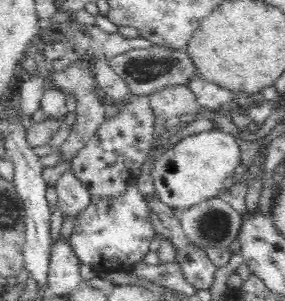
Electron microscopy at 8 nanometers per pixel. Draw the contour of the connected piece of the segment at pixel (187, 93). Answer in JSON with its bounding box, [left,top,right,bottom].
[149,85,203,123]

